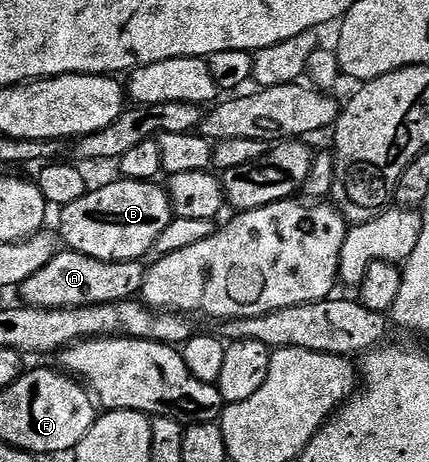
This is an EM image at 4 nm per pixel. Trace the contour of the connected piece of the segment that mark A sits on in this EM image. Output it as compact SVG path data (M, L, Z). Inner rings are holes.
M70 251L56 252L55 258L37 275L33 275L21 286L24 306L32 309L76 309L86 305L112 305L118 301L138 298L143 292L143 281L147 269L142 260L102 261L89 255Z

